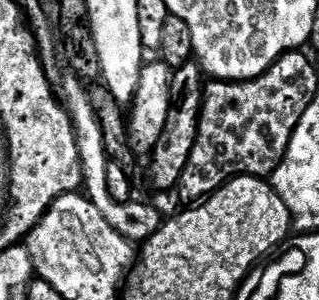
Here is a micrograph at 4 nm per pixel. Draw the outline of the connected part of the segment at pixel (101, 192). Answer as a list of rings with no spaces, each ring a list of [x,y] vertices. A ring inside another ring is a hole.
[[[69,75],[64,78],[63,103],[73,120],[73,129],[77,135],[77,146],[81,156],[81,175],[83,178],[83,189],[89,200],[99,207],[99,211],[109,220],[112,225],[117,227],[118,232],[129,238],[130,241],[137,243],[142,239],[148,239],[151,234],[162,224],[163,217],[160,217],[153,209],[148,209],[145,205],[138,203],[126,203],[116,201],[108,194],[107,183],[105,182],[105,168],[107,158],[103,147],[103,130],[99,128],[99,119],[95,119],[95,107],[91,107],[89,89],[86,82],[76,75]]]

